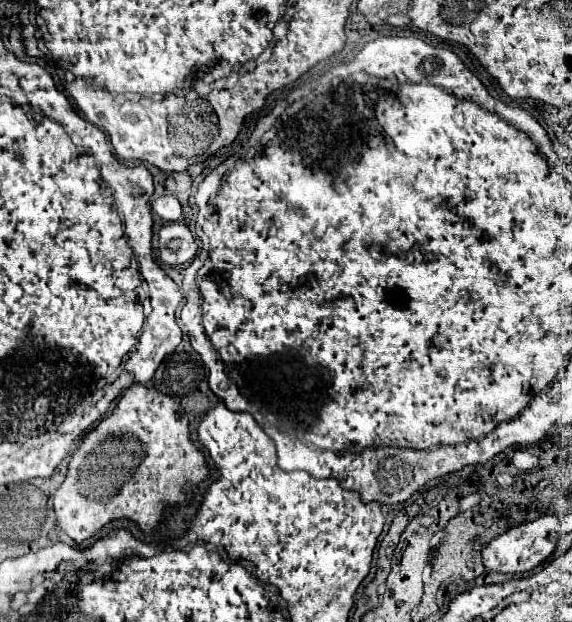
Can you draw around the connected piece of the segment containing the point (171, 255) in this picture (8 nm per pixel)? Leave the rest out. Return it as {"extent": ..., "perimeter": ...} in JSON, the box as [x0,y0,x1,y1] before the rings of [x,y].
{"extent":[159,222,197,266],"perimeter":[[[183,222],[165,224],[159,230],[159,260],[167,266],[181,266],[193,260],[197,254],[197,242]]]}

